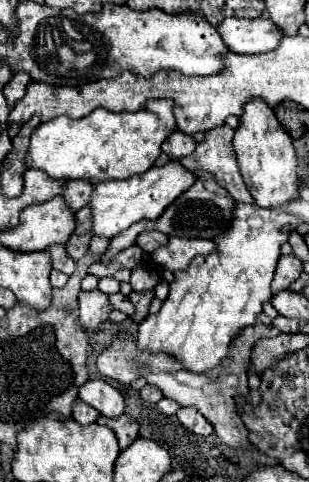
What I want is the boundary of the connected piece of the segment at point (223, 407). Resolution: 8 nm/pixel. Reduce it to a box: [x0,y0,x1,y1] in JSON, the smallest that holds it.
[143,321,279,449]

